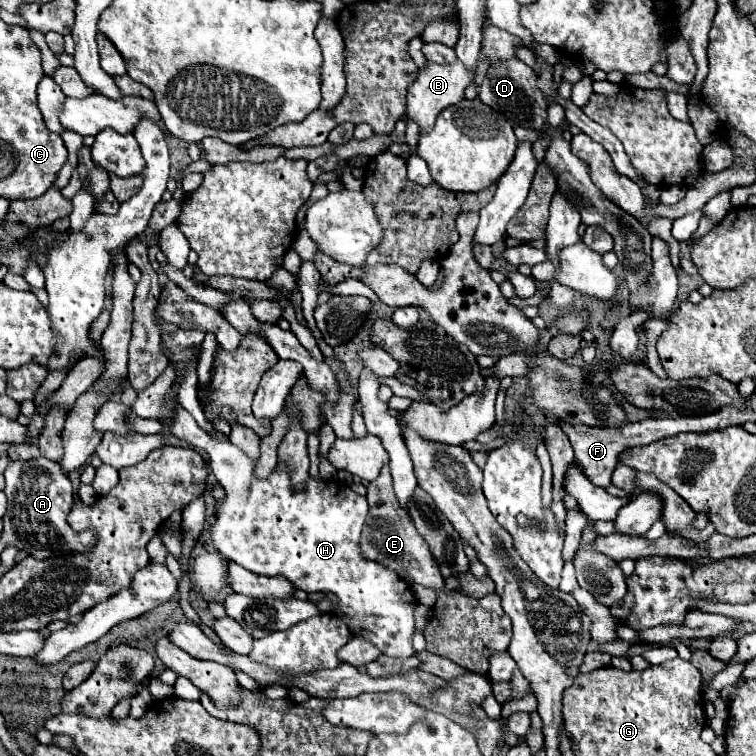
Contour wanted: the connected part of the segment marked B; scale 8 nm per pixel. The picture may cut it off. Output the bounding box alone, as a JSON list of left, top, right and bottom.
[404,59,476,133]

